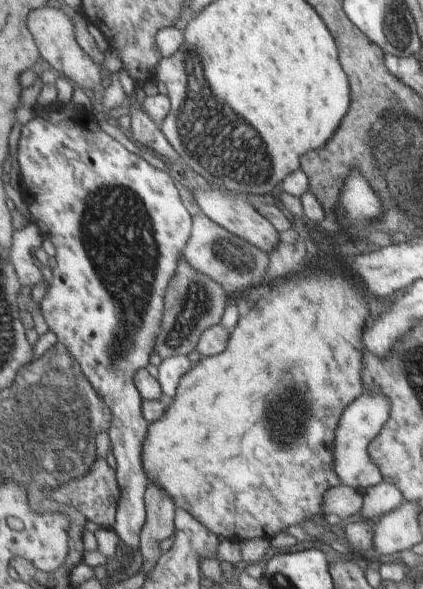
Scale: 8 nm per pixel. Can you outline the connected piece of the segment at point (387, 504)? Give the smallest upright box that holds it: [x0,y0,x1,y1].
[360,481,404,521]

